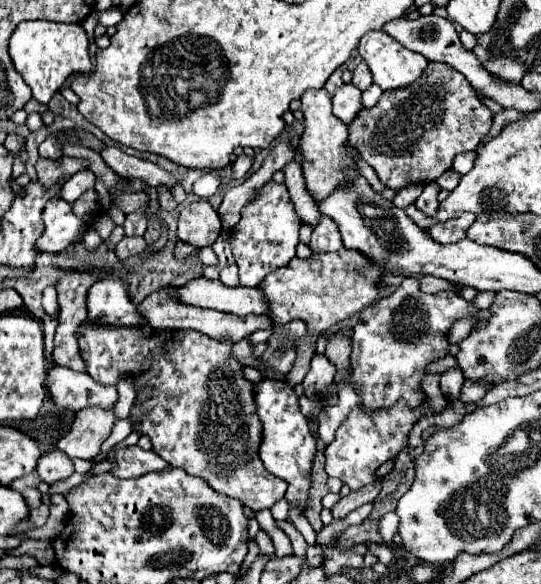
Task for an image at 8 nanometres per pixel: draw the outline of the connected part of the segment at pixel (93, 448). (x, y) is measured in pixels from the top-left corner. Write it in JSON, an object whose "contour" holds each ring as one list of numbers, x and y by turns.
{"contour":[[114,405,110,409,86,407,76,415,72,429,58,441,58,449,70,459,94,459,100,453,100,445,110,437,116,425]]}

